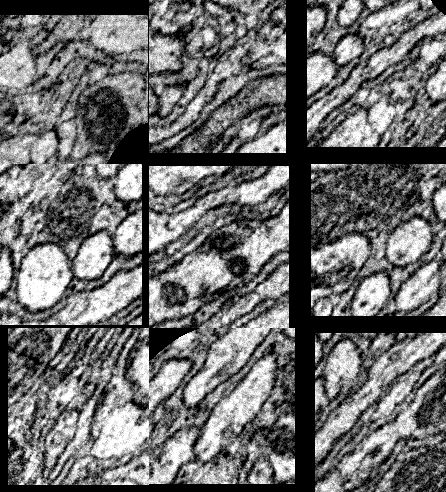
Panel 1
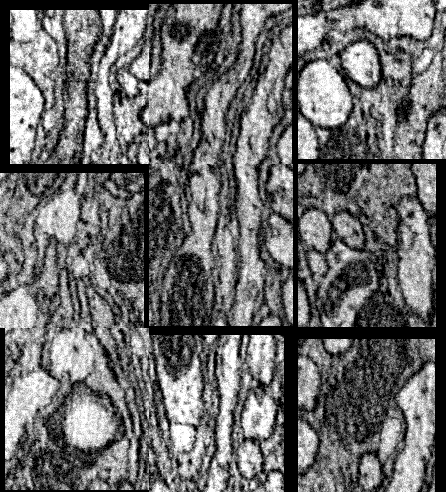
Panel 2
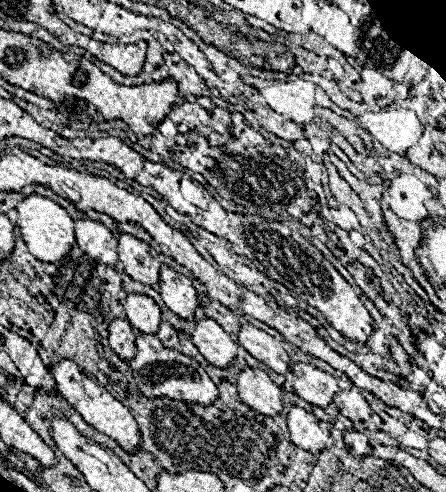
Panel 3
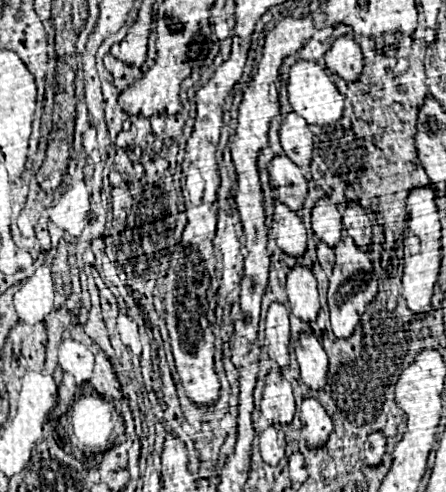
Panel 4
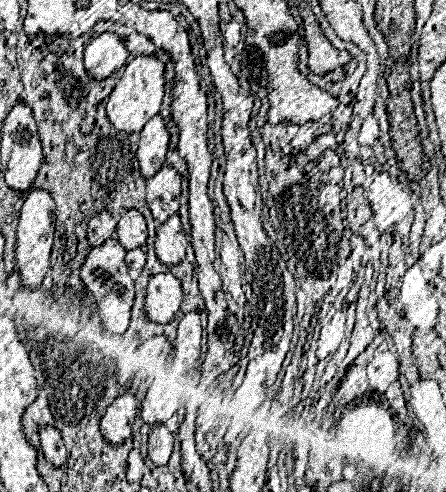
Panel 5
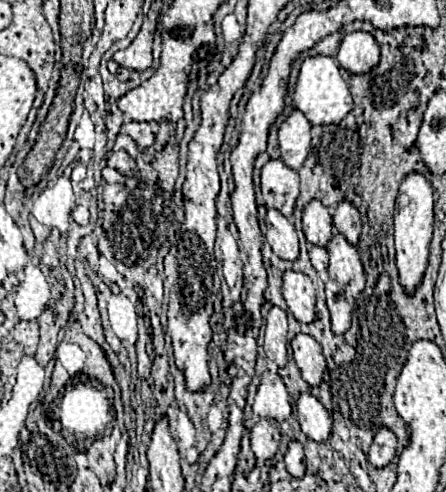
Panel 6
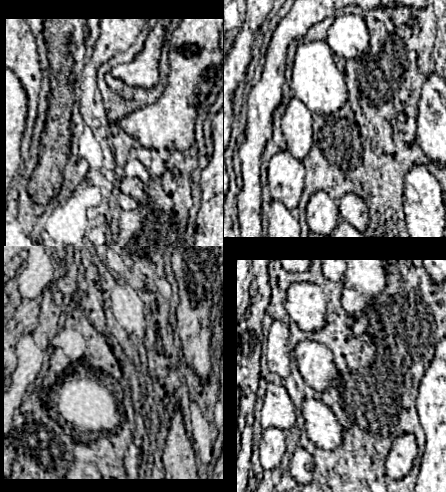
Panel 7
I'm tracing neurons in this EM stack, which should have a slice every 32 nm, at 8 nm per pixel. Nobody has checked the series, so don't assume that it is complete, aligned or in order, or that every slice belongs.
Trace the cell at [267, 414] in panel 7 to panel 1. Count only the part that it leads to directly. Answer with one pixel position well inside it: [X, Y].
[315, 70]

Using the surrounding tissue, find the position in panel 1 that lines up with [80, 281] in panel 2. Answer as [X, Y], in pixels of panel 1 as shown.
[50, 480]

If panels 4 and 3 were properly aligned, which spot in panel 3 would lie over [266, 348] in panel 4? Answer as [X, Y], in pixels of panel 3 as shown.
[281, 344]

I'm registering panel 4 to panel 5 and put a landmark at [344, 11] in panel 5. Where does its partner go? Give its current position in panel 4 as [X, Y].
[114, 2]

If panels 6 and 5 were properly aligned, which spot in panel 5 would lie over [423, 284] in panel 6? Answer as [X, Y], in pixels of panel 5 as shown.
[18, 274]

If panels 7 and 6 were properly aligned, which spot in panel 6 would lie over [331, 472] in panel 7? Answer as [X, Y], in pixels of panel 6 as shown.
[321, 461]

